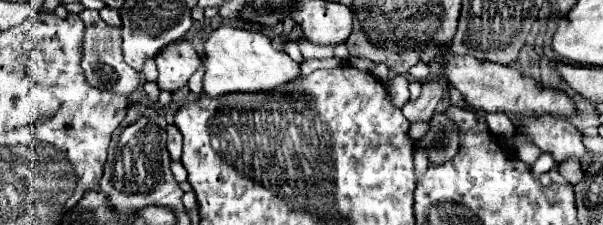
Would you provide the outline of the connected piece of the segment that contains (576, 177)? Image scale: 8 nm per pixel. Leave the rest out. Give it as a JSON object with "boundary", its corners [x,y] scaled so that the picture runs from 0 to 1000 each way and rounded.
{"boundary":[[[939,711],[939,720],[929,729],[929,764],[932,764],[932,782],[935,782],[935,791],[942,800],[942,813],[950,827],[962,813],[970,791],[962,787],[962,756],[965,756],[965,738],[962,738],[959,711]]]}

